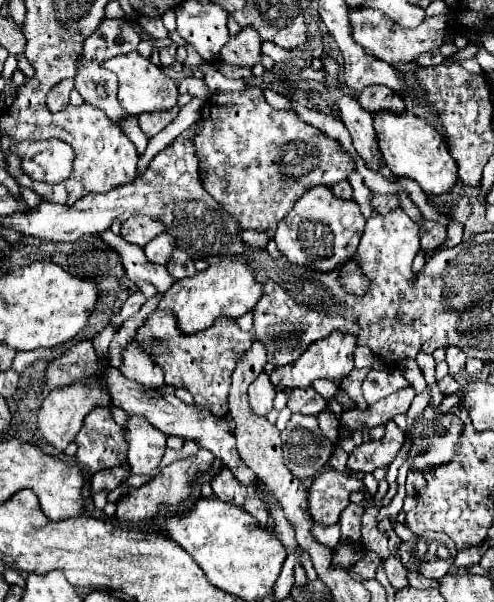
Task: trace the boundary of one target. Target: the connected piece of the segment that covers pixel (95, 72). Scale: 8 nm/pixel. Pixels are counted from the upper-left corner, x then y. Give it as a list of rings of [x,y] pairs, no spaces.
[[[106,19],[104,25],[100,25],[100,29],[88,37],[88,41],[84,41],[84,53],[80,57],[80,69],[74,77],[76,81],[76,91],[84,97],[84,101],[96,109],[100,109],[108,121],[112,125],[122,125],[124,119],[130,117],[130,113],[120,105],[116,93],[118,93],[118,81],[116,81],[116,75],[112,71],[106,71],[102,67],[102,63],[106,59],[112,59],[116,55],[126,55],[130,51],[134,51],[140,43],[140,35],[130,27],[130,23],[126,19]]]

